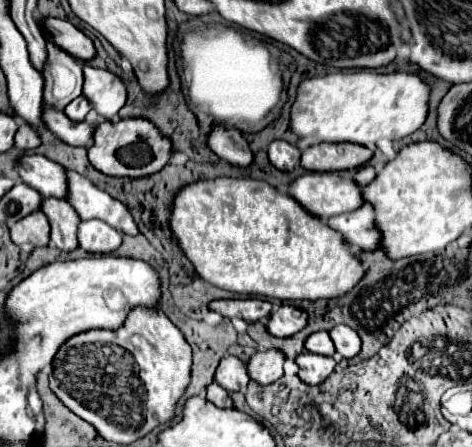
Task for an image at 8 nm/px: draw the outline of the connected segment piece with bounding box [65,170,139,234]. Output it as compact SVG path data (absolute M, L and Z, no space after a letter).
M67 170L67 202L75 208L81 220L89 218L101 218L119 232L125 234L139 234L137 224L133 224L133 216L121 202L105 194L103 190L97 190L93 182L89 182L85 176L77 174L75 170Z

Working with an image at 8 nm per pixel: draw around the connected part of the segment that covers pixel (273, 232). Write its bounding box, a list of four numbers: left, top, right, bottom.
[169,178,363,300]

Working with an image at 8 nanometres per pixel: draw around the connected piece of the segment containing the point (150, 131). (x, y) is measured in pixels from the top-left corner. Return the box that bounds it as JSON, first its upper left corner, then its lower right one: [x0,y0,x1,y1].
[89,118,171,178]

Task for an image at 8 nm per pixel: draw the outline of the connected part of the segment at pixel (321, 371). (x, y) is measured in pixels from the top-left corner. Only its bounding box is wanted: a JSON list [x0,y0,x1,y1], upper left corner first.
[297,352,335,384]

